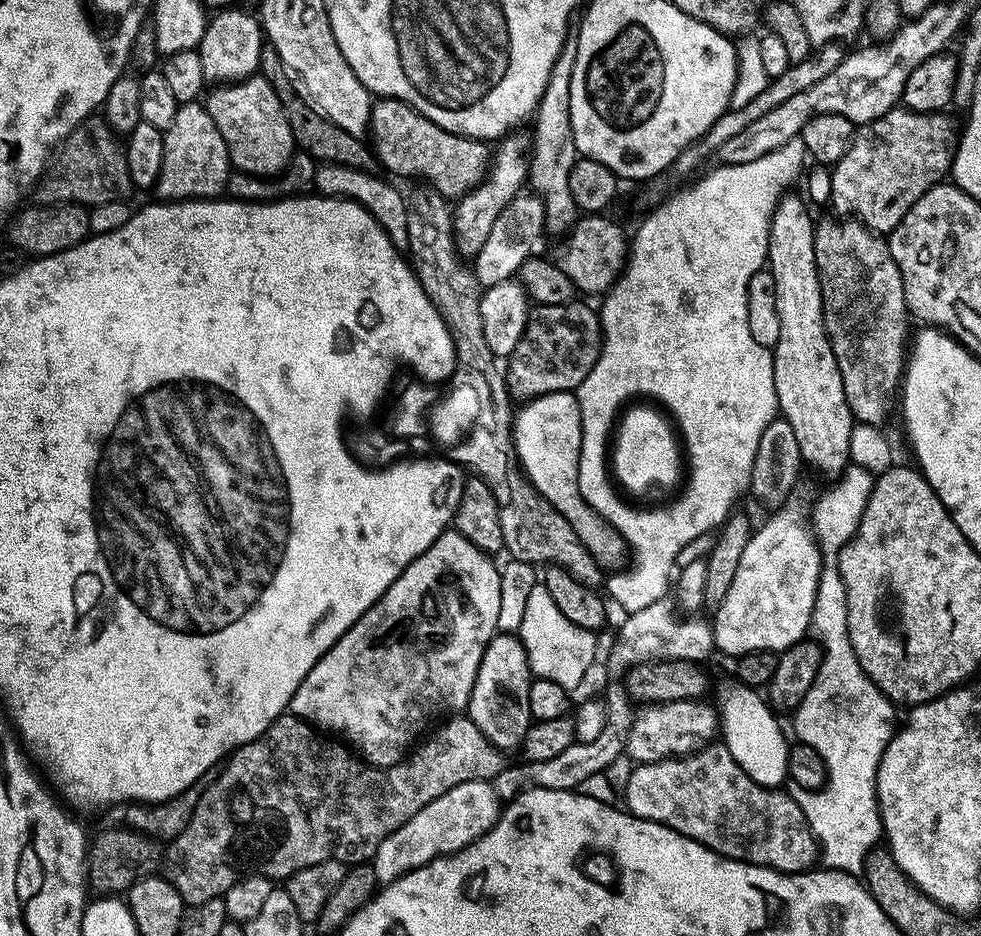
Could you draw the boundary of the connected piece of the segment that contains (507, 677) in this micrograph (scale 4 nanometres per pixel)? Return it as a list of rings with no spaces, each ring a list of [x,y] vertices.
[[[515,635],[492,637],[482,654],[482,662],[478,666],[478,678],[474,682],[474,690],[468,699],[466,715],[468,719],[486,734],[486,738],[495,748],[521,747],[528,729],[533,723],[530,714],[530,669],[526,650]]]

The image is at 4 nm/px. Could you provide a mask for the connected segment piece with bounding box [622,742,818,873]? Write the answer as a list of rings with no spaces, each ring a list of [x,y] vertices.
[[[713,742],[691,756],[649,764],[637,763],[635,767],[624,784],[624,792],[622,788],[623,803],[632,815],[664,824],[686,838],[694,838],[699,844],[705,844],[720,856],[745,860],[747,864],[761,864],[776,872],[807,872],[815,865],[812,863],[817,863],[816,836],[810,830],[795,795],[787,796],[780,788],[767,788],[754,782],[754,778],[750,778],[750,774],[746,774],[746,770],[734,762],[723,742]]]

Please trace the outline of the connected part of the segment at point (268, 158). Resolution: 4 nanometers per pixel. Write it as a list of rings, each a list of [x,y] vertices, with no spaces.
[[[253,74],[235,84],[213,87],[207,93],[206,107],[210,118],[214,118],[214,126],[218,126],[218,134],[222,134],[222,142],[226,142],[229,165],[237,172],[275,177],[297,151],[282,102],[265,76]]]

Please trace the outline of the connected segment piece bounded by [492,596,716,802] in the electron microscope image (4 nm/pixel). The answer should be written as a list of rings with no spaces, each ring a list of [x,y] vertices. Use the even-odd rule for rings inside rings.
[[[667,596],[651,603],[643,610],[629,613],[616,634],[614,644],[606,660],[606,672],[612,679],[603,693],[602,699],[606,710],[606,726],[592,742],[580,741],[571,744],[555,758],[545,762],[525,761],[518,766],[505,766],[492,781],[496,795],[501,801],[512,800],[527,787],[544,789],[577,789],[582,781],[594,773],[608,770],[608,766],[621,754],[625,753],[632,729],[636,710],[634,702],[625,685],[623,677],[634,664],[657,663],[662,660],[688,660],[703,663],[711,652],[715,651],[715,640],[711,623],[705,618],[680,618],[674,612],[676,602]]]

